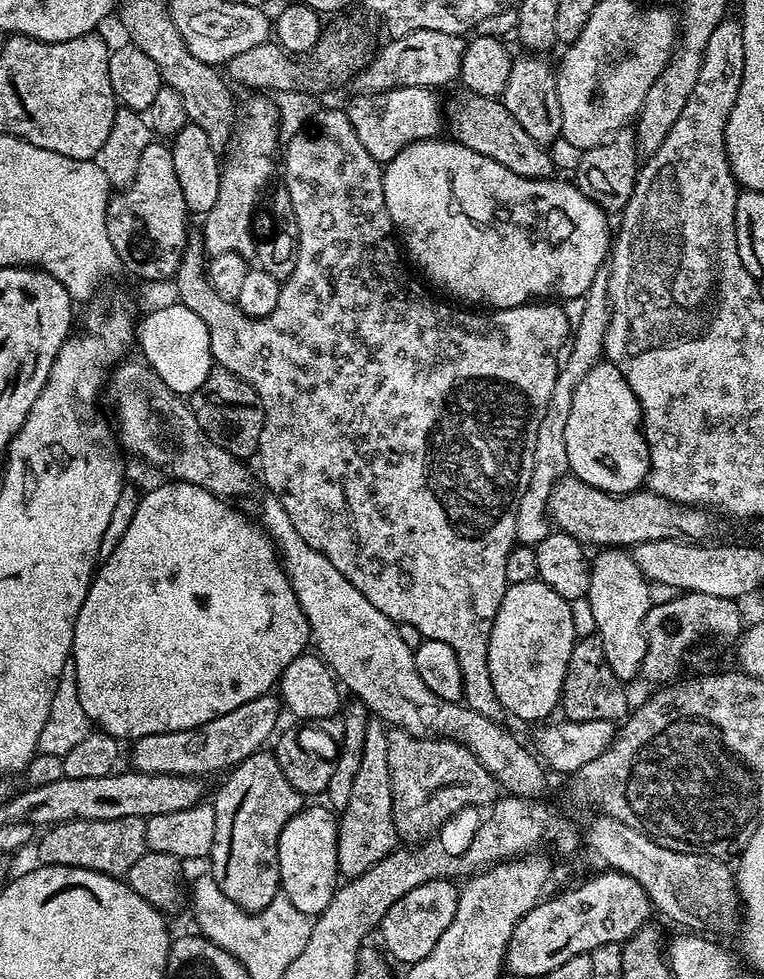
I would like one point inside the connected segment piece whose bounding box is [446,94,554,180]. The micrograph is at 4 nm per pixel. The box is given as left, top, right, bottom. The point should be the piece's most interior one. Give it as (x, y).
(481, 123)

